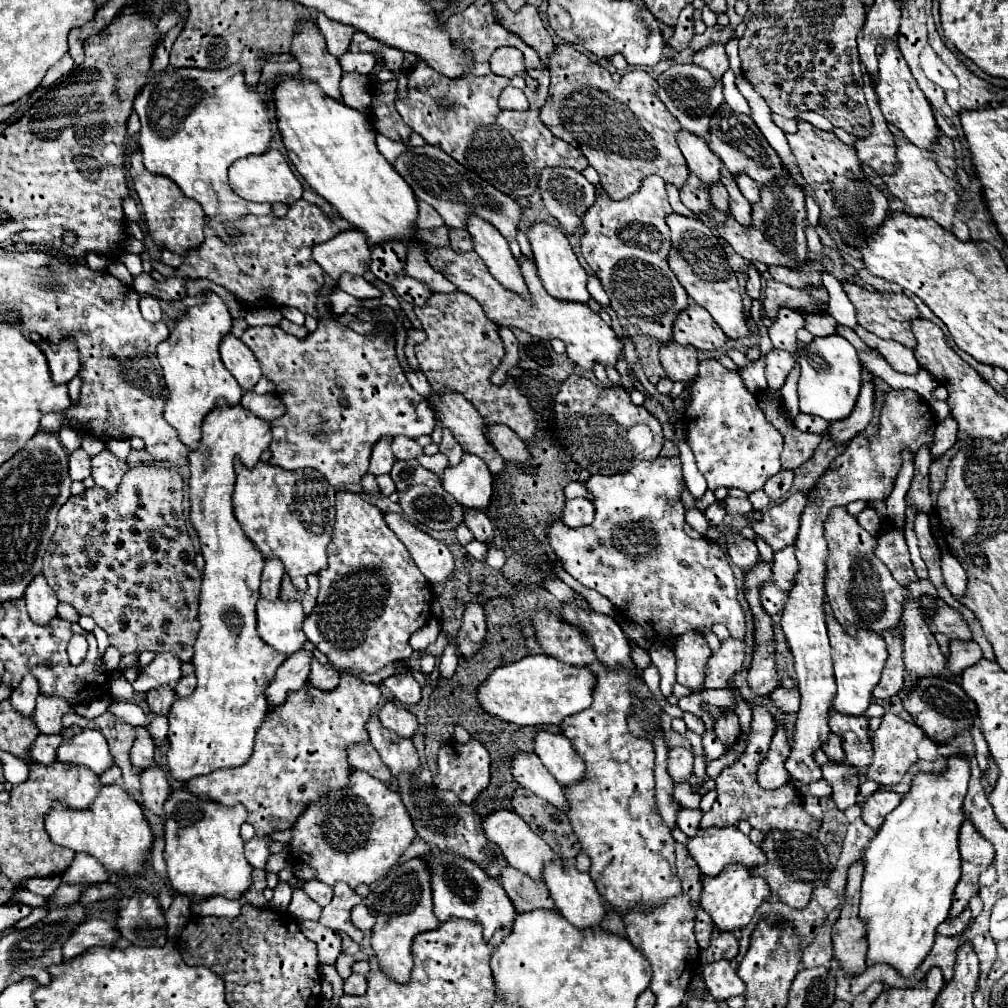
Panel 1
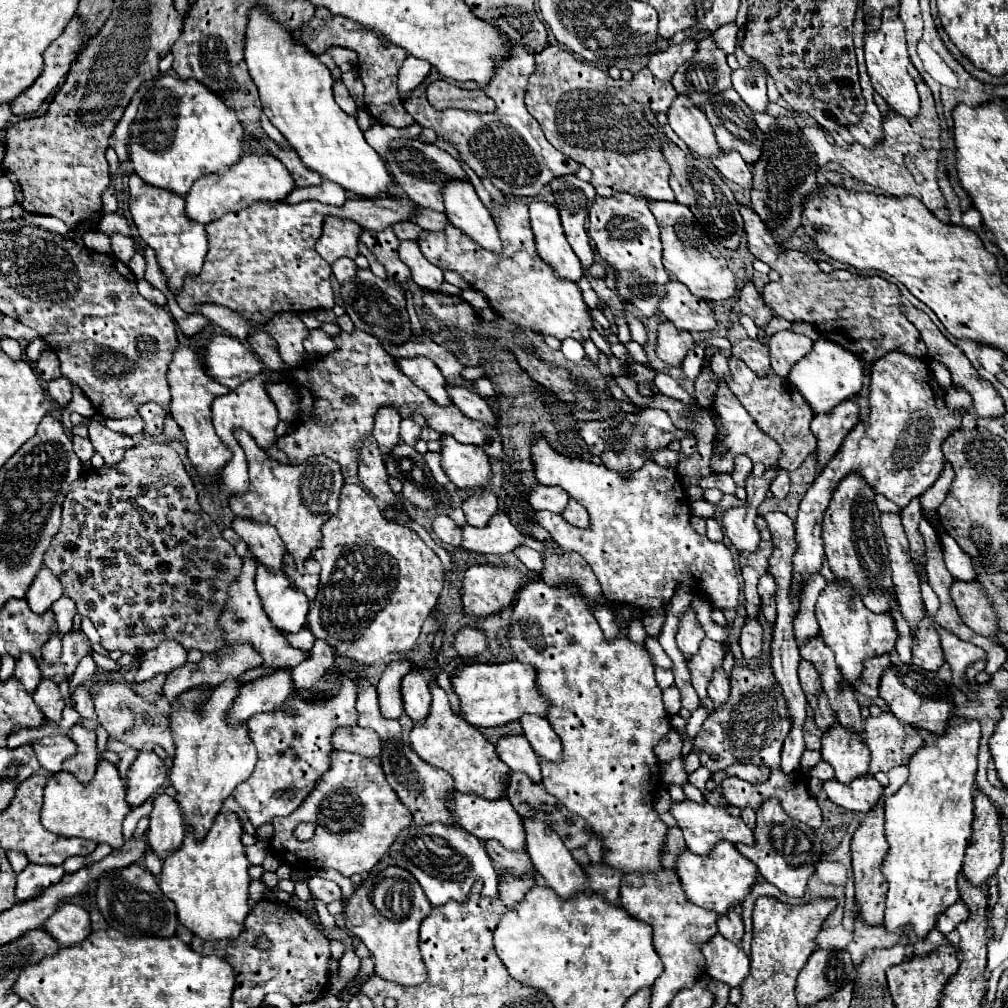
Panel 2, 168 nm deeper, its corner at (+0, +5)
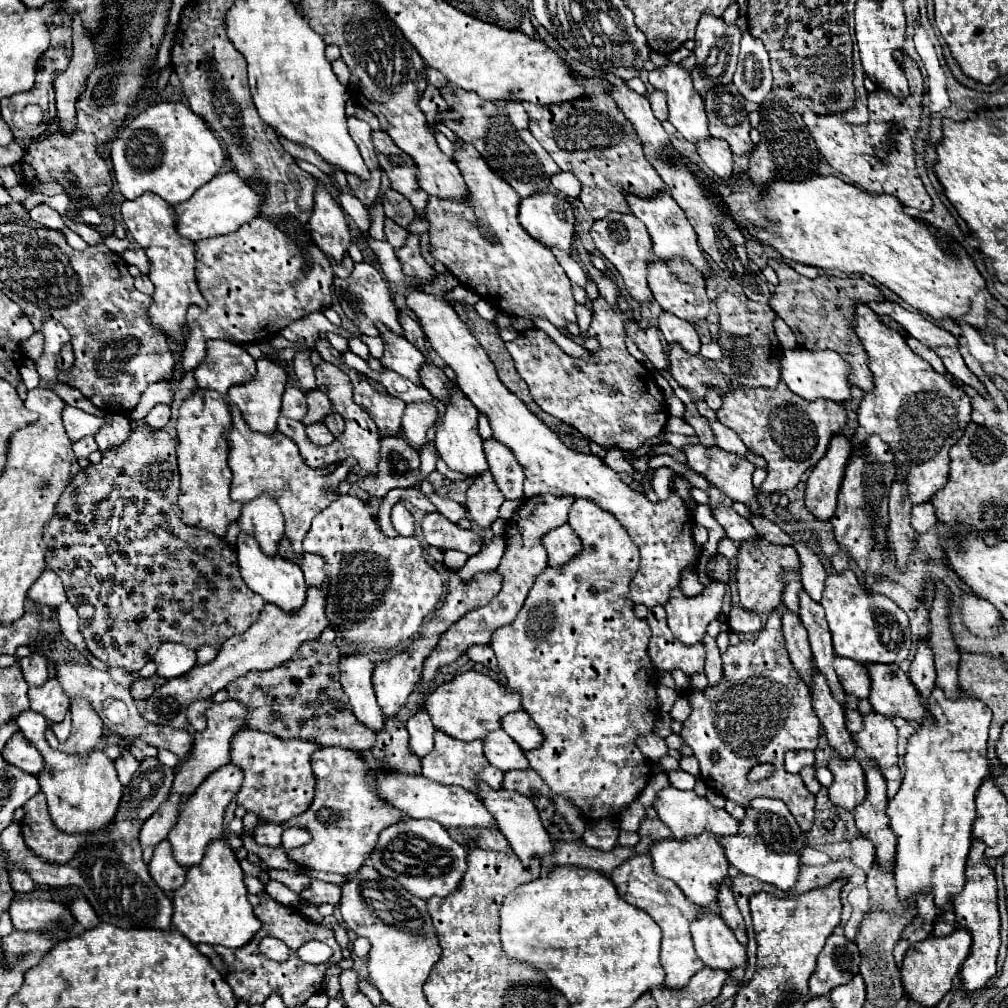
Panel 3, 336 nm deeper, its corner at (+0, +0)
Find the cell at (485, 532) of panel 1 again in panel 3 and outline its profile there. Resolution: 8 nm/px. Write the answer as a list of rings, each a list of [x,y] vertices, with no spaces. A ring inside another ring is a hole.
[[[490,471],[480,473],[466,493],[466,509],[472,521],[482,529],[488,529],[496,521],[502,503],[504,495],[496,487]]]

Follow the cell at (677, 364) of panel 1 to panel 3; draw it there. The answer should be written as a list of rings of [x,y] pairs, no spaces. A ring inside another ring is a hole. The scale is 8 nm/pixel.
[[[662,311],[658,317],[658,327],[660,327],[660,331],[668,343],[680,343],[690,353],[700,351],[698,333],[688,321],[682,321],[680,317],[668,315],[666,311]]]

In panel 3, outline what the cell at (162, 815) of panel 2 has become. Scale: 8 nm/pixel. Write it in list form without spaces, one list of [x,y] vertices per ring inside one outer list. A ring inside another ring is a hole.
[[[162,841],[162,843],[156,845],[154,857],[152,857],[148,869],[150,869],[150,875],[152,875],[154,883],[156,883],[164,893],[172,893],[172,891],[176,891],[176,887],[182,887],[182,885],[184,885],[186,869],[180,867],[180,865],[174,861],[168,841]]]

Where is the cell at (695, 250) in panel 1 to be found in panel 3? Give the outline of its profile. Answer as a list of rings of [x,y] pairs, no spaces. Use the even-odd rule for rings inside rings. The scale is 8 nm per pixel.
[[[668,193],[654,195],[654,199],[638,199],[638,195],[626,195],[626,203],[630,205],[630,211],[648,227],[648,233],[650,233],[650,239],[652,239],[652,249],[654,249],[654,255],[658,259],[670,261],[672,257],[682,255],[694,267],[698,267],[704,275],[708,275],[708,261],[704,259],[702,249],[698,247],[696,233],[694,233],[692,225],[688,223],[684,211],[680,211],[678,203],[674,203],[674,199]]]

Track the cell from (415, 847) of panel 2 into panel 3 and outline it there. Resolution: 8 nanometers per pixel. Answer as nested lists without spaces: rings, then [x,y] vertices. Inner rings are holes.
[[[402,819],[386,827],[376,841],[372,857],[368,863],[384,877],[400,881],[412,895],[420,899],[430,899],[434,895],[446,897],[456,891],[466,873],[466,849],[456,843],[446,829],[430,819]]]

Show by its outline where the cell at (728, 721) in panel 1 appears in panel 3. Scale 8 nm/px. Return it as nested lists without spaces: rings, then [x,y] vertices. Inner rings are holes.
[[[704,637],[702,639],[704,647],[706,647],[706,677],[708,677],[708,683],[710,685],[716,685],[720,679],[722,679],[722,659],[720,659],[720,651],[718,651],[718,645],[712,637]]]

